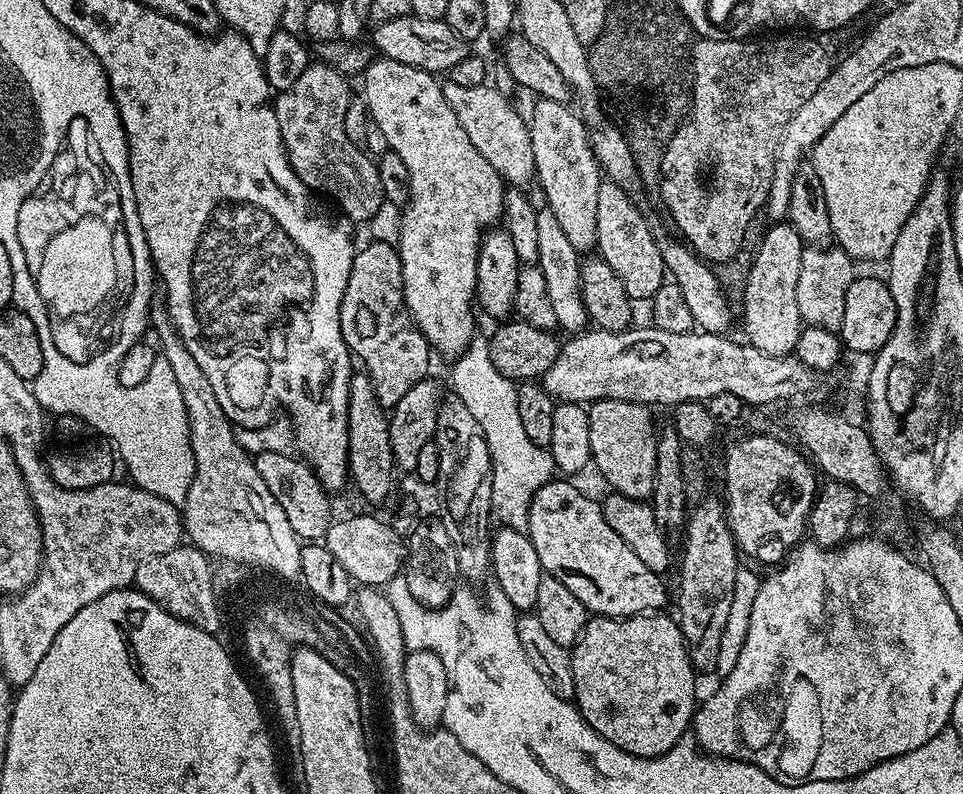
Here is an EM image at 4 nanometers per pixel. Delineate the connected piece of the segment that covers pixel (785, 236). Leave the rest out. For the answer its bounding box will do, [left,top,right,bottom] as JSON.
[742,222,805,356]

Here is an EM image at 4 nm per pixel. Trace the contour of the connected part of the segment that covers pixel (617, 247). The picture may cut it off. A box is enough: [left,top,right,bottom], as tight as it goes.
[596,183,666,302]

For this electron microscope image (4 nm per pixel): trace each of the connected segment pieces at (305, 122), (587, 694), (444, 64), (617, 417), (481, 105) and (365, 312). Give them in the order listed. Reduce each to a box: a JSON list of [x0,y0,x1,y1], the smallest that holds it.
[[274,62,386,222],[570,614,698,757],[370,15,470,74],[587,400,657,500],[443,82,536,189],[340,242,430,410]]

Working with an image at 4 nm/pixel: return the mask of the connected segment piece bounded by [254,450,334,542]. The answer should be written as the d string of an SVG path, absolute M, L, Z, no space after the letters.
M260 450L257 453L255 453L254 459L258 474L262 474L262 482L266 482L266 486L270 486L270 494L274 494L278 506L282 506L290 526L294 529L294 534L304 542L323 541L333 524L334 514L332 514L332 504L328 501L331 500L329 493L324 491L315 472L303 459L288 452Z

